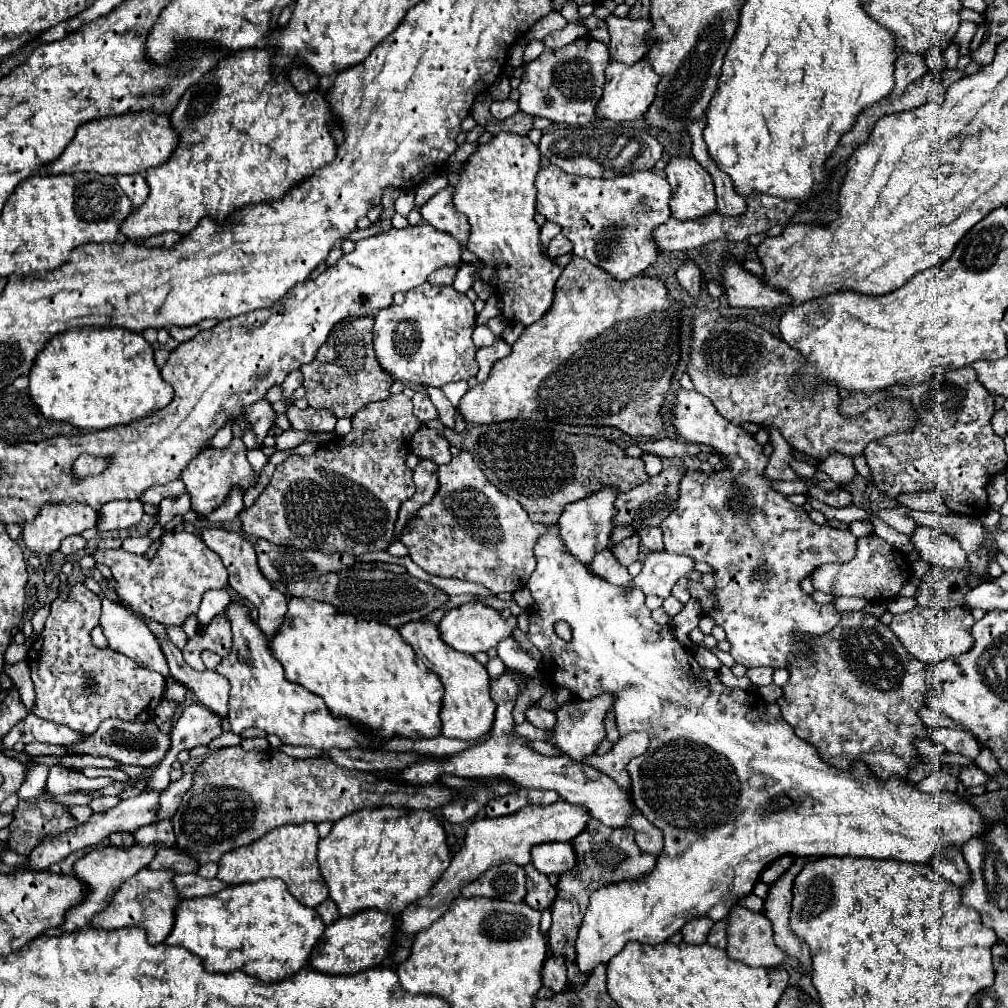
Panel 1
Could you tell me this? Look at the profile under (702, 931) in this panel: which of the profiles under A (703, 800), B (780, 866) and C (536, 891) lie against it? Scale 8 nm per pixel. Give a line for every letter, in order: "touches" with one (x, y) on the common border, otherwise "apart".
A: touches (695, 918)
B: apart
C: apart

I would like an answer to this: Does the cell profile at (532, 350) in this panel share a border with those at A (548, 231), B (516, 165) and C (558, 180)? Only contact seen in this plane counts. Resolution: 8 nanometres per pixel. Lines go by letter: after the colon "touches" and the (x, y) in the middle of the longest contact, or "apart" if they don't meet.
A: apart
B: touches (550, 303)
C: touches (606, 271)

